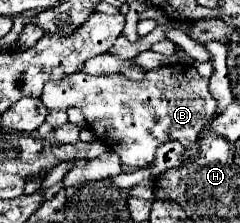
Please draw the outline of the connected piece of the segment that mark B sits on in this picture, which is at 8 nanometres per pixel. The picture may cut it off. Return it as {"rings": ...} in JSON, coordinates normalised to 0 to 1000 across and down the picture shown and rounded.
{"rings":[[[704,287],[604,323],[604,350],[579,368],[504,332],[363,341],[313,323],[279,341],[279,359],[196,368],[171,448],[204,493],[279,493],[296,475],[338,484],[388,601],[429,628],[454,673],[488,682],[521,744],[604,753],[638,735],[671,646],[738,628],[771,664],[796,664],[821,637],[846,556],[896,529],[904,484],[863,386],[871,359],[846,350],[813,296]]]}

